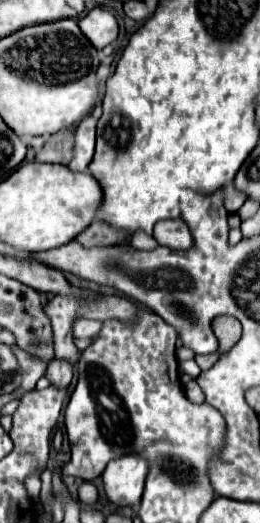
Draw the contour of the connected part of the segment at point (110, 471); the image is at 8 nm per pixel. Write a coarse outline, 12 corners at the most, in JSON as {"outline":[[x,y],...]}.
{"outline":[[137,454],[111,460],[107,498],[139,504],[149,462]]}

